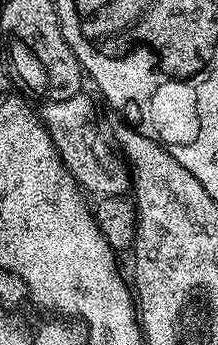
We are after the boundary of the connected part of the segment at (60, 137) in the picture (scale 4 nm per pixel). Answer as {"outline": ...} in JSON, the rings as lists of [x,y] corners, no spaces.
{"outline":[[[81,92],[72,97],[67,97],[66,100],[47,101],[44,104],[45,107],[40,108],[38,112],[41,122],[47,129],[53,144],[55,144],[64,166],[74,176],[82,190],[90,194],[92,192],[91,195],[99,197],[128,194],[131,189],[131,171],[128,169],[123,157],[117,154],[111,141],[109,139],[107,141],[103,132],[98,130],[98,120],[94,116],[94,102],[86,94],[86,92]]]}

